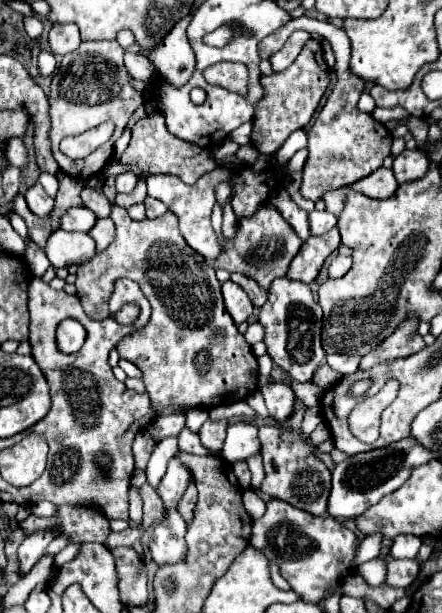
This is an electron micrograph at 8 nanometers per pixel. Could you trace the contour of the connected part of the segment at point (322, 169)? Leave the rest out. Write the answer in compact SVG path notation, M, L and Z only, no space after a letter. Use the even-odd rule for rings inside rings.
M308 16L294 18L288 24L280 26L274 34L270 34L268 38L264 38L258 44L260 58L268 60L274 52L278 52L284 46L284 42L288 40L288 36L294 30L308 30L308 28L330 42L330 46L336 54L336 66L334 68L336 68L336 78L338 78L338 82L332 88L332 94L326 100L326 106L320 110L314 126L308 132L308 160L306 160L304 170L302 170L300 194L304 198L316 202L318 198L324 196L326 190L350 186L350 184L358 182L362 176L368 176L370 172L378 170L382 166L382 160L386 156L390 156L392 136L390 136L390 132L384 124L380 124L372 118L372 114L358 110L358 98L364 92L364 80L350 72L350 66L348 66L348 62L350 62L350 42L348 42L348 36L342 28L338 28L330 22L320 22L320 20L314 20L314 18L308 18Z

